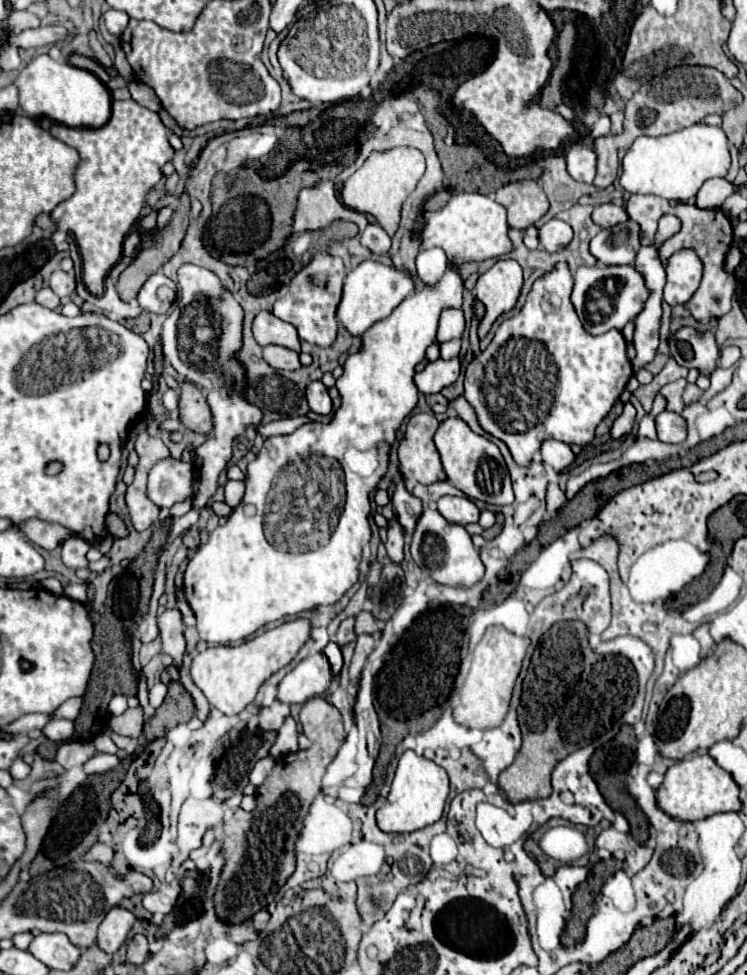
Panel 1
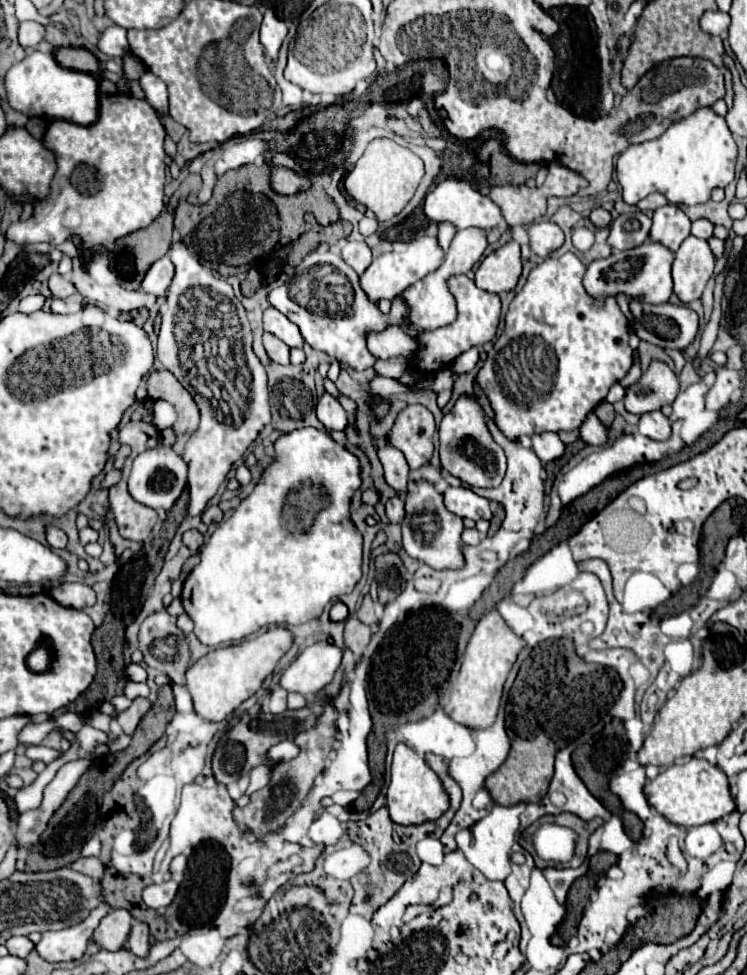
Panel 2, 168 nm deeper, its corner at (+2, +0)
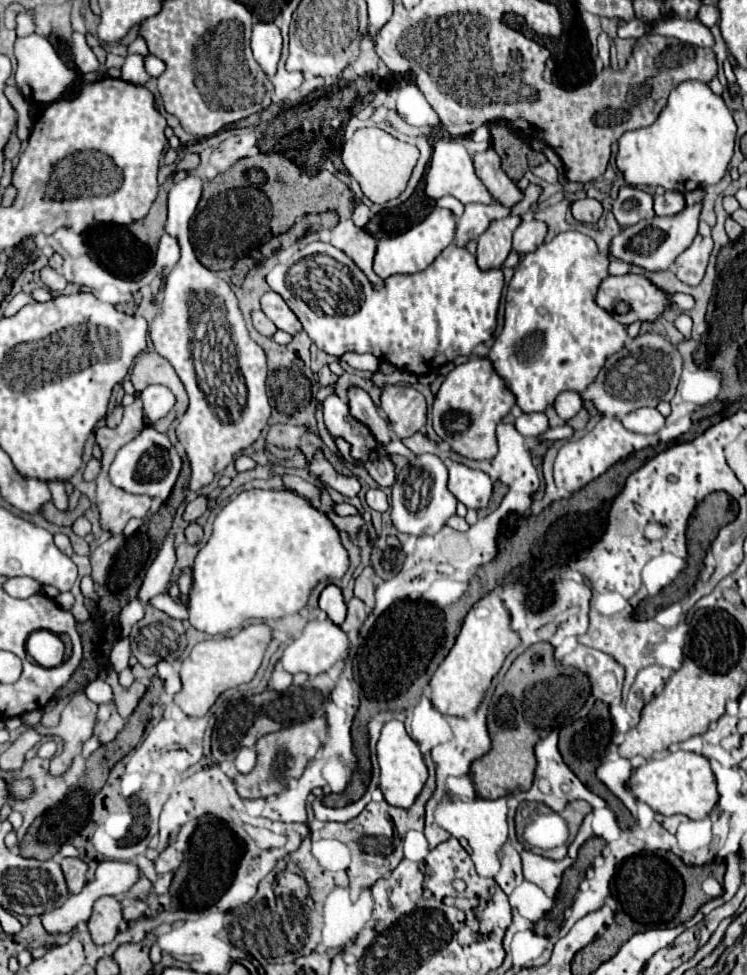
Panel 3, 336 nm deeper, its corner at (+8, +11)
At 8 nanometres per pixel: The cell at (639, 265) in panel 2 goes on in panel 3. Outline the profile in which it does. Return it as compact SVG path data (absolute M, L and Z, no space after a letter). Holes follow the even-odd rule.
M697 202L693 206L683 208L675 216L655 216L651 220L641 220L639 224L623 228L611 242L613 256L643 266L645 270L667 270L679 252L685 252L691 246L691 240L697 236L699 228L699 214L703 204Z

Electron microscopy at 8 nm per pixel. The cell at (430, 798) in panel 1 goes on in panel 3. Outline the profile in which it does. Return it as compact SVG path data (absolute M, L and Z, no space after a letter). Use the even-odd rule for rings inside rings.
M389 720L381 728L381 736L377 742L377 762L379 762L379 770L381 770L379 788L385 796L385 800L397 808L409 808L425 786L427 766L423 762L423 756L419 752L417 742L411 740L411 736L405 732L403 722Z

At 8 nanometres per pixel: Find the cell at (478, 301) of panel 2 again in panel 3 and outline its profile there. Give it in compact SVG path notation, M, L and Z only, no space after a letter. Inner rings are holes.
M323 242L309 244L305 250L299 250L289 262L277 264L267 274L267 284L275 292L279 292L287 306L297 314L303 324L303 330L309 334L313 344L337 358L345 352L373 354L381 360L391 362L399 370L407 370L421 376L437 370L441 364L451 362L459 354L471 356L475 346L487 342L493 330L497 328L497 310L503 292L503 270L481 270L477 266L475 254L471 254L467 248L451 244L427 270L411 276L395 274L385 278L383 282L383 288L375 290L367 276L345 252ZM319 292L331 294L333 304L329 306L333 308L333 314L321 308Z

